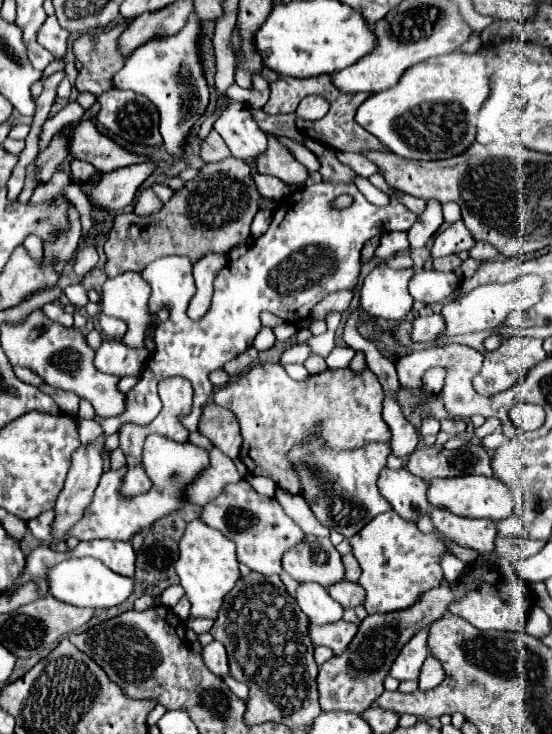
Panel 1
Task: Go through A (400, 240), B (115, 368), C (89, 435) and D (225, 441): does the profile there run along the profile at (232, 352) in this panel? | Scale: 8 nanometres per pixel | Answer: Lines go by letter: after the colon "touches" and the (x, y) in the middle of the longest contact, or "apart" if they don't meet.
A: touches (393, 230)
B: touches (145, 365)
C: touches (100, 426)
D: touches (200, 415)

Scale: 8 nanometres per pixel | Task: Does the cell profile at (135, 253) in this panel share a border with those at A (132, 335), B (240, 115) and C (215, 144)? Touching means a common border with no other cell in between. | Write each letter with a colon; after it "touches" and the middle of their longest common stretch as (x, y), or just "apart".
A: touches (123, 273)
B: touches (237, 158)
C: touches (218, 161)

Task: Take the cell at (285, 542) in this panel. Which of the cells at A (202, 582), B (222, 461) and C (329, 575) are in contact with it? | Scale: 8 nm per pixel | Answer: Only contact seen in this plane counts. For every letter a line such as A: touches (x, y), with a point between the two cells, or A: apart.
A: touches (223, 535)
B: touches (223, 492)
C: touches (290, 550)

